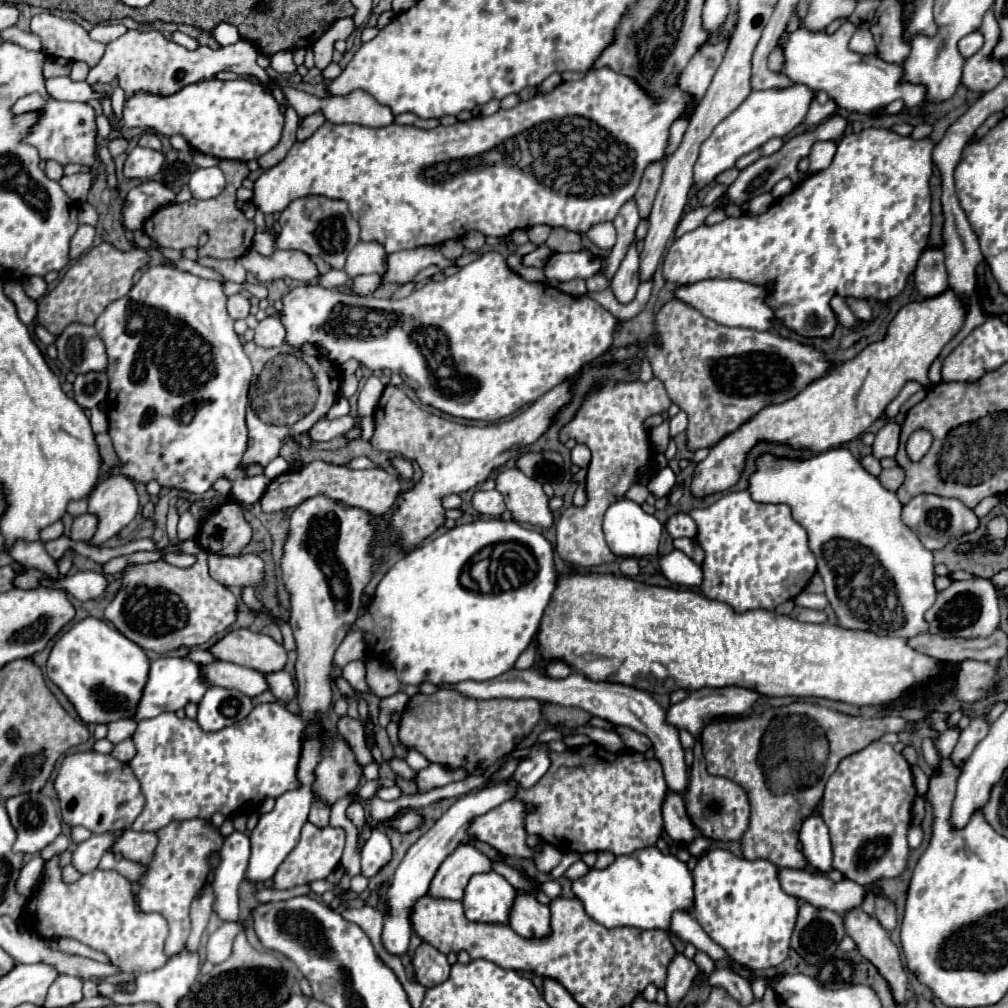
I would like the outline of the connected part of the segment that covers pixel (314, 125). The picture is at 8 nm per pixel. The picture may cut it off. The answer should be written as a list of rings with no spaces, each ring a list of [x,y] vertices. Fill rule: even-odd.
[[[319,113],[305,117],[305,119],[301,121],[301,125],[299,125],[297,141],[305,141],[305,139],[309,139],[309,137],[311,137],[323,123],[325,123],[325,121],[323,121],[323,117],[319,117]]]

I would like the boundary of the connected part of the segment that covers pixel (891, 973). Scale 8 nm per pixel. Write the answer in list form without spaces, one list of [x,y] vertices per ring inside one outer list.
[[[855,907],[855,909],[851,909],[851,911],[847,911],[847,913],[843,915],[843,925],[845,925],[847,935],[855,941],[859,953],[861,953],[865,959],[869,959],[869,961],[879,969],[879,973],[889,981],[889,985],[891,985],[891,989],[893,989],[893,997],[895,997],[895,1001],[901,1005],[901,1003],[905,1001],[905,993],[907,993],[907,975],[905,975],[903,965],[901,965],[899,949],[897,949],[895,943],[889,939],[889,931],[883,929],[883,927],[879,925],[879,921],[875,921],[875,917],[867,915],[867,913],[861,911],[859,907]]]

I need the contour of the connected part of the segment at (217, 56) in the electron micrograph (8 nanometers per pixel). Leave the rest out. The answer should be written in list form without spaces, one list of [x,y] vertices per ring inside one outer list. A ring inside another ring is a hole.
[[[129,29],[125,35],[111,41],[107,45],[103,61],[95,69],[89,71],[87,83],[97,85],[99,79],[103,79],[103,75],[113,75],[111,81],[117,79],[125,95],[135,93],[135,89],[159,89],[159,93],[175,93],[183,85],[213,79],[219,71],[233,71],[237,75],[257,77],[261,83],[269,83],[269,75],[265,69],[257,65],[255,47],[249,41],[237,41],[235,45],[227,45],[219,49],[201,45],[199,49],[189,51],[173,43],[161,31],[155,31],[155,29],[149,29],[149,31]]]

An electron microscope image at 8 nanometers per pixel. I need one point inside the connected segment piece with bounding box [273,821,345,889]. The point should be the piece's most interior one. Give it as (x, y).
(318, 852)

